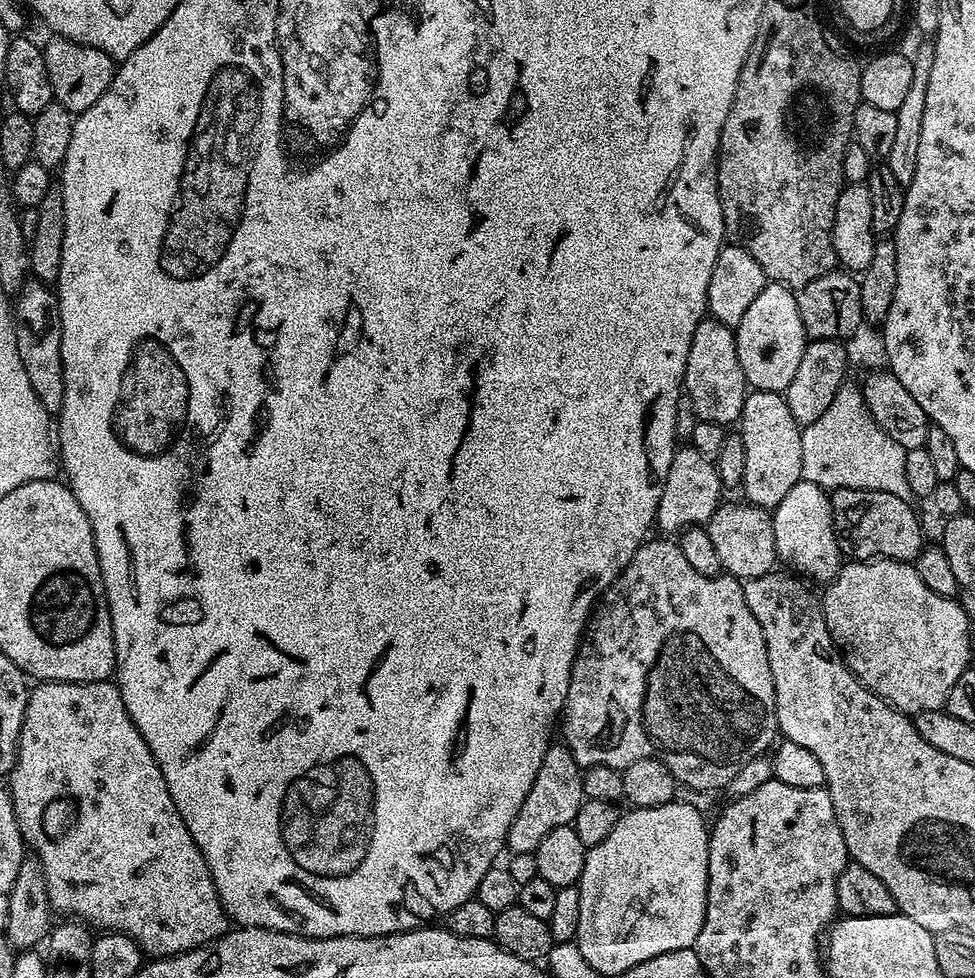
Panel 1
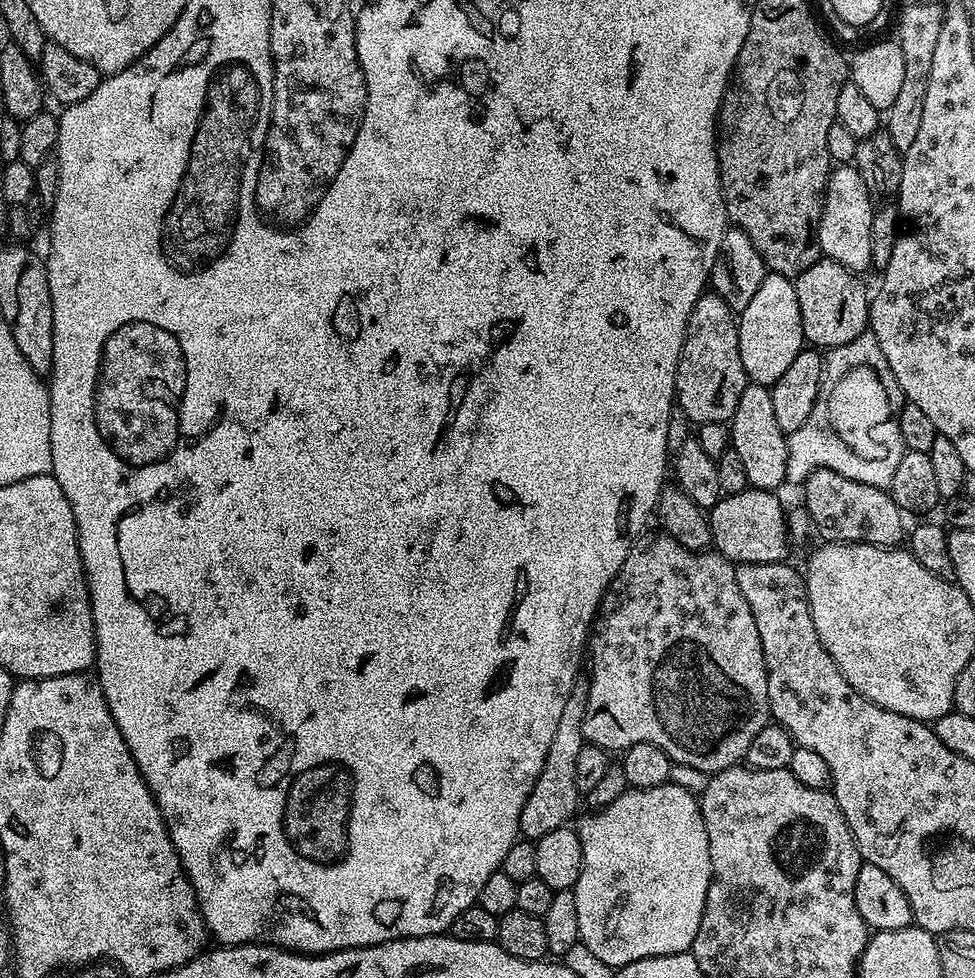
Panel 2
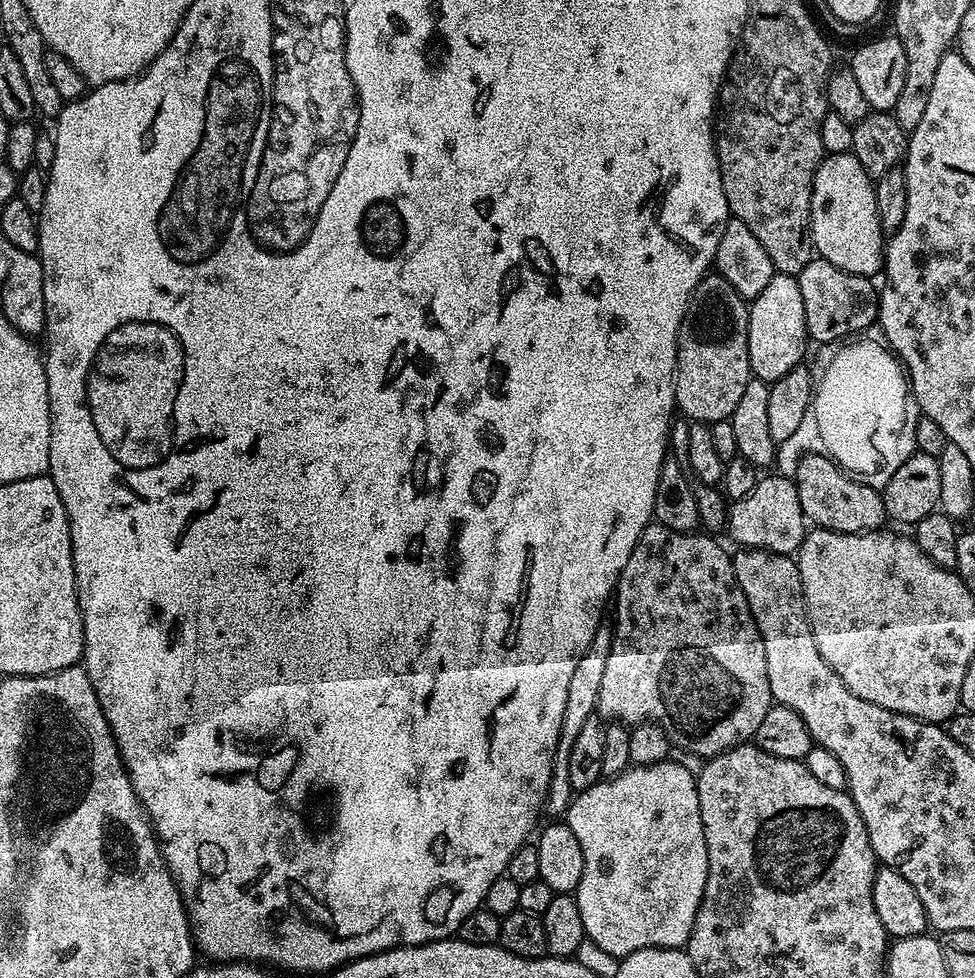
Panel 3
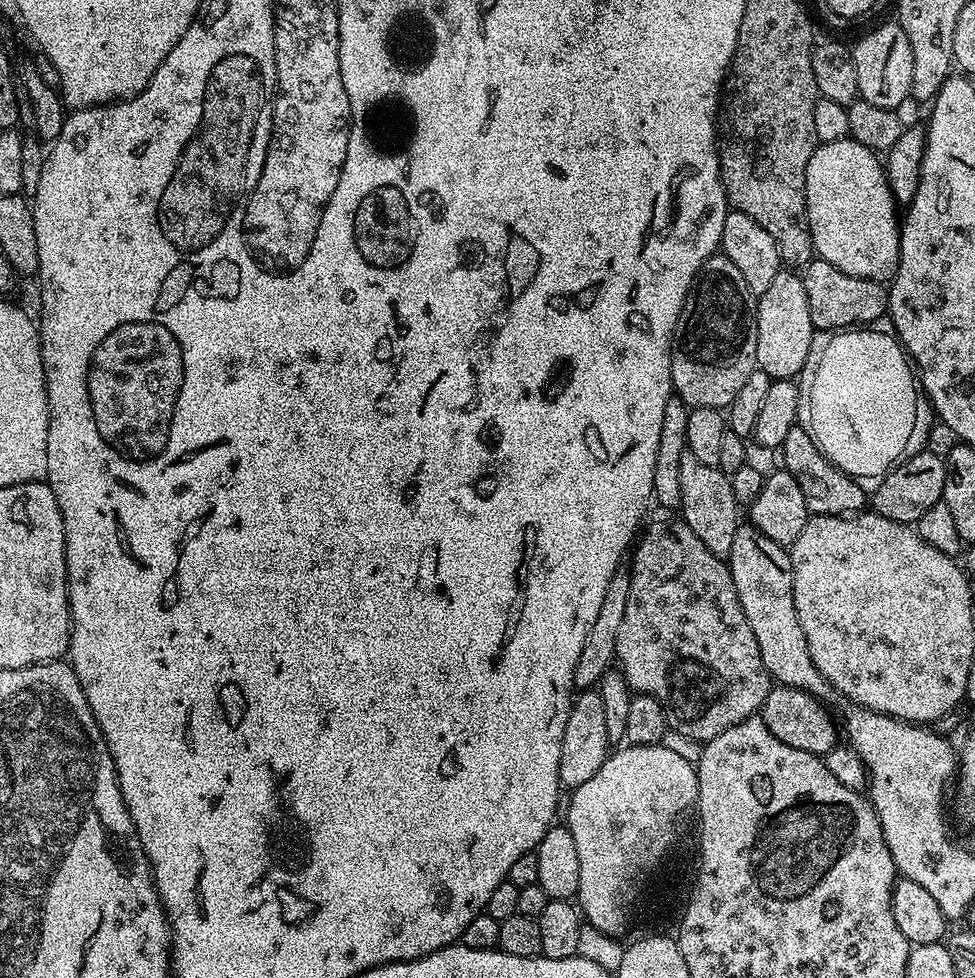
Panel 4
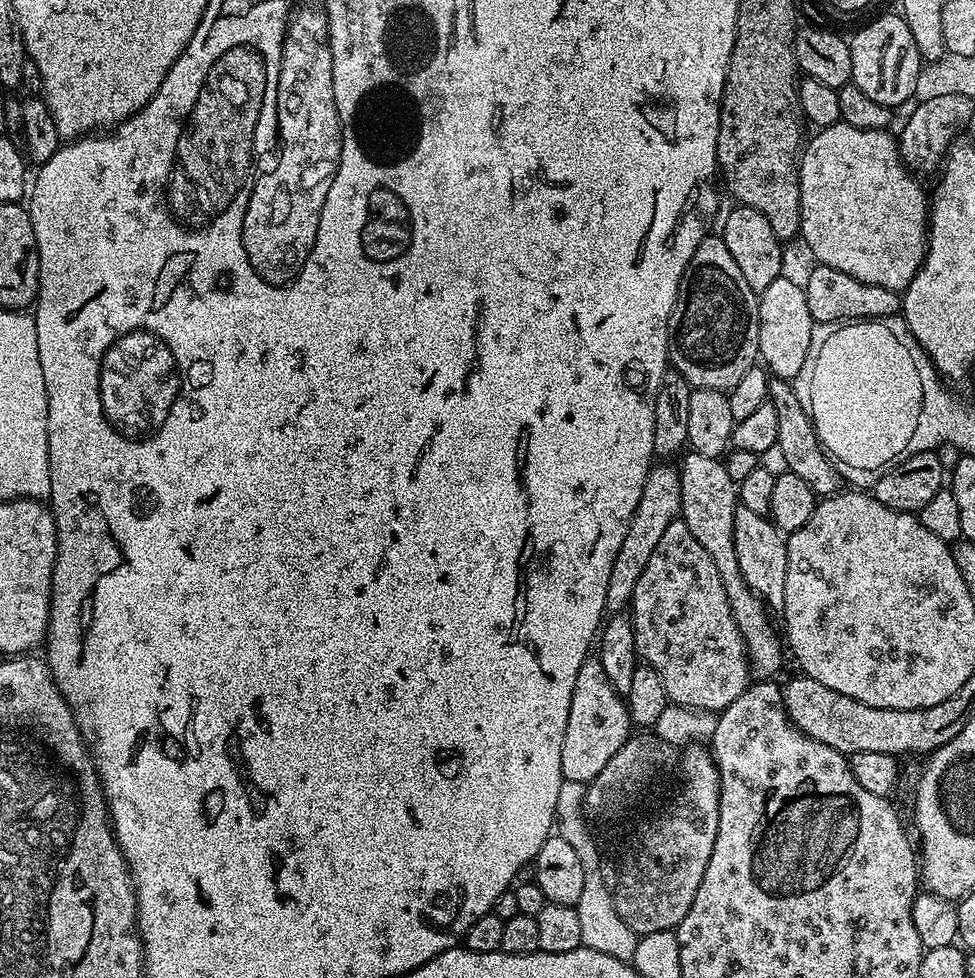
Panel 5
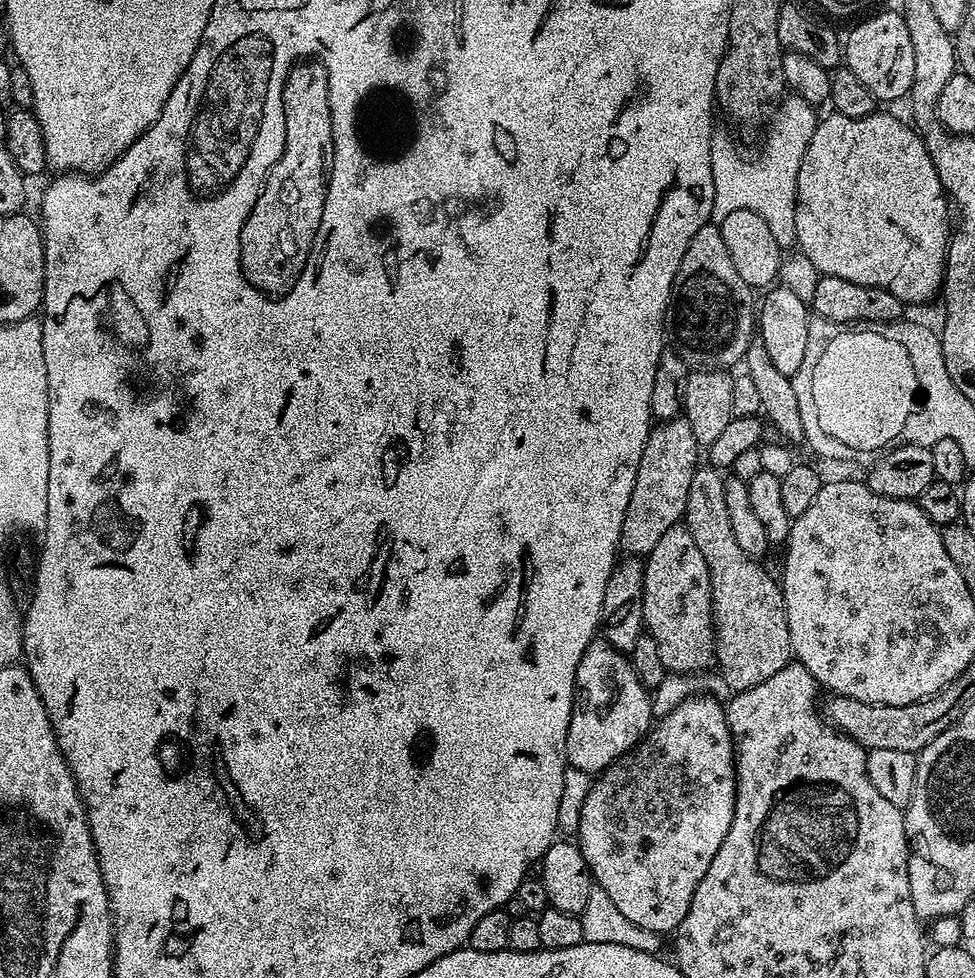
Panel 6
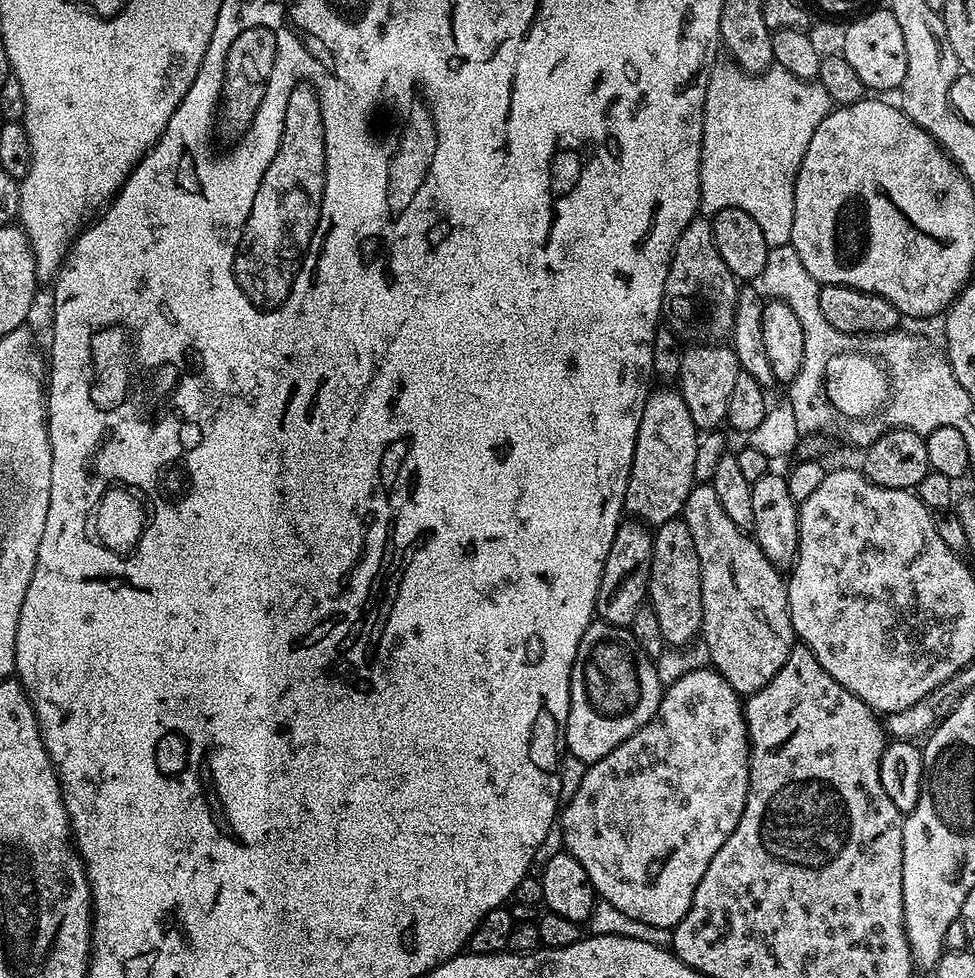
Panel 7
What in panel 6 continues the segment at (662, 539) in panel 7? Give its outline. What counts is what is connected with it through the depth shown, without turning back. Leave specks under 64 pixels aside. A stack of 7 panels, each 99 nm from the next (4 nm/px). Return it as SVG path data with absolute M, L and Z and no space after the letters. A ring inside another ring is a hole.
M681 522L670 526L644 560L644 626L658 642L669 673L700 672L714 660L716 626L712 623L710 570L694 534Z

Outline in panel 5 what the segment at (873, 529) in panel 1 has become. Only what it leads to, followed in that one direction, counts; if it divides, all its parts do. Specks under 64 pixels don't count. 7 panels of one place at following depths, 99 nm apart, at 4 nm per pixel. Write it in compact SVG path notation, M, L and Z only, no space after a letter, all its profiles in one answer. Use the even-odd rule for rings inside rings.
M769 379L768 398L778 414L776 448L778 453L780 452L781 458L784 459L783 467L787 471L798 474L798 478L802 478L802 482L806 482L806 486L810 486L810 490L814 490L816 497L836 495L842 488L842 484L840 484L841 469L820 444L820 439L816 437L815 426L813 426L811 418L807 416L806 410L798 402L793 385L787 380Z

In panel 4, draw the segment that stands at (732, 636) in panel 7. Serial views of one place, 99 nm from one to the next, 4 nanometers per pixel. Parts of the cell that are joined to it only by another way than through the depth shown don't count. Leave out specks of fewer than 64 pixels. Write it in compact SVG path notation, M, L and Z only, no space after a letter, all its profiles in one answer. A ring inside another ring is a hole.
M687 450L682 454L681 459L681 485L682 502L678 509L684 524L698 534L702 546L710 550L710 554L726 558L730 554L730 545L734 542L734 530L736 525L741 523L741 505L737 504L734 498L734 490L729 473L714 466L705 466L694 458Z

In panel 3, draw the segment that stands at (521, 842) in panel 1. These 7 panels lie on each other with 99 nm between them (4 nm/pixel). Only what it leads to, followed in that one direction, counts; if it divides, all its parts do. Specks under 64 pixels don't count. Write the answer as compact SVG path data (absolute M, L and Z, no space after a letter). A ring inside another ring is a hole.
M601 626L594 634L586 654L578 662L574 675L570 678L570 686L566 690L566 710L562 714L562 730L552 763L548 796L544 800L543 807L543 811L547 815L549 812L552 818L563 817L568 811L568 805L572 802L574 790L570 786L570 749L574 746L574 742L578 742L578 734L582 731L582 726L586 726L586 722L593 719L596 712L596 703L600 700L602 673L606 670L606 657L610 654L613 635L611 627Z

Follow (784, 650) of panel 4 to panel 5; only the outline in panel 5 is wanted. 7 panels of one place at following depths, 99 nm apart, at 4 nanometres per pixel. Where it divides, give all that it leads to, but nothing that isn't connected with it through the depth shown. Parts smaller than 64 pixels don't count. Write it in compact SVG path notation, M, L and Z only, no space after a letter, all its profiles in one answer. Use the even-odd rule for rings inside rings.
M737 503L734 510L734 554L738 554L740 576L750 590L769 609L783 609L786 598L786 550L788 545L779 528L768 516L754 514Z

